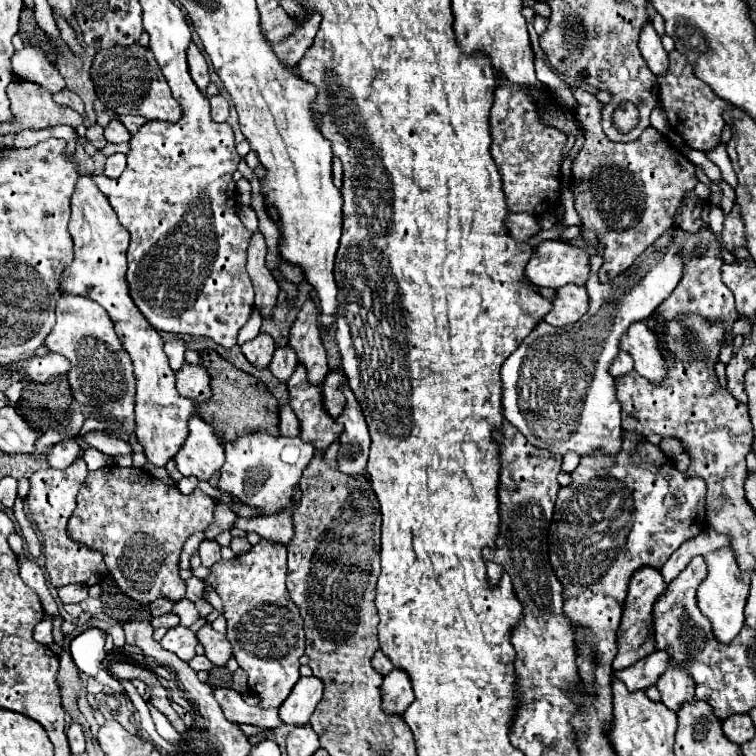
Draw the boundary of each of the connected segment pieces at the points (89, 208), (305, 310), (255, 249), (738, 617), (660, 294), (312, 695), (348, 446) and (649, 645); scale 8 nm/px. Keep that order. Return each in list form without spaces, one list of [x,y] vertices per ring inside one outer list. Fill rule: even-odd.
[[[80,175],[76,189],[72,193],[70,199],[70,207],[72,207],[72,217],[70,217],[70,235],[74,241],[74,261],[64,269],[62,277],[60,277],[60,291],[62,293],[72,293],[72,295],[84,295],[90,297],[92,301],[96,301],[98,305],[104,307],[104,311],[108,313],[108,317],[114,323],[114,331],[118,335],[118,339],[122,341],[124,349],[128,351],[130,359],[132,359],[132,367],[134,367],[134,377],[136,377],[136,439],[138,443],[144,447],[144,455],[146,459],[154,465],[154,467],[164,467],[168,463],[168,459],[172,459],[176,455],[176,449],[180,449],[180,445],[186,441],[188,437],[188,417],[194,415],[194,401],[188,401],[186,397],[182,397],[176,387],[174,387],[174,371],[168,365],[168,357],[164,353],[164,341],[160,339],[158,331],[152,329],[152,325],[148,325],[148,321],[144,321],[144,315],[138,313],[134,301],[130,299],[128,293],[128,283],[126,283],[126,249],[128,249],[128,231],[116,221],[114,217],[114,209],[108,205],[108,199],[100,193],[100,189],[94,185],[90,175]]]
[[[306,301],[300,309],[292,329],[288,347],[296,353],[298,363],[304,365],[308,373],[308,383],[320,385],[328,375],[328,359],[322,343],[322,333],[318,325],[318,309],[312,301]]]
[[[258,231],[252,235],[252,241],[248,247],[246,271],[250,275],[250,281],[252,281],[254,293],[256,293],[256,311],[262,317],[272,317],[280,287],[274,281],[274,277],[270,275],[270,271],[266,269],[264,257],[266,257],[266,243],[264,243],[262,233]]]
[[[720,547],[720,549],[704,555],[704,561],[708,567],[708,575],[696,589],[698,607],[710,619],[716,639],[722,643],[728,643],[740,633],[740,629],[746,623],[744,607],[746,607],[746,599],[748,599],[748,591],[750,591],[750,577],[748,577],[748,573],[740,571],[740,567],[736,565],[736,559],[732,557],[730,547]]]
[[[674,229],[662,233],[638,259],[636,263],[622,273],[622,277],[600,283],[596,257],[590,261],[590,277],[586,281],[586,291],[590,299],[590,307],[586,315],[568,325],[568,327],[552,327],[544,321],[530,331],[530,335],[520,343],[520,347],[504,361],[500,377],[502,377],[502,409],[504,417],[516,425],[516,429],[538,449],[546,449],[554,455],[576,453],[580,457],[592,455],[596,451],[604,455],[616,455],[622,449],[622,427],[620,427],[620,403],[616,401],[614,377],[608,373],[608,365],[618,355],[620,337],[624,331],[636,323],[646,321],[656,307],[670,297],[678,281],[682,279],[684,261],[680,257],[680,245],[674,243]]]
[[[302,677],[278,709],[282,723],[296,725],[296,727],[308,725],[312,711],[322,699],[322,691],[324,691],[324,685],[320,685],[316,677]]]
[[[348,383],[342,385],[342,393],[346,397],[346,407],[336,417],[336,423],[344,427],[340,435],[340,449],[338,449],[338,469],[350,477],[358,477],[358,475],[364,477],[368,475],[366,473],[368,449],[370,449],[368,425]]]
[[[638,569],[632,579],[630,579],[630,587],[628,587],[628,597],[624,601],[624,611],[622,611],[622,621],[616,633],[616,643],[618,643],[618,653],[612,661],[614,669],[624,669],[644,657],[648,657],[650,653],[656,651],[656,643],[652,637],[652,607],[656,603],[656,597],[662,595],[662,591],[666,589],[666,583],[660,575],[658,569]]]

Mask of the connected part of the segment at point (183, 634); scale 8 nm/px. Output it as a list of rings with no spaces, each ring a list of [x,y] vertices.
[[[172,627],[168,629],[168,633],[164,635],[164,639],[160,641],[160,645],[170,651],[170,653],[176,653],[182,661],[190,661],[196,653],[194,653],[194,647],[198,645],[198,639],[196,635],[188,629],[188,627]]]

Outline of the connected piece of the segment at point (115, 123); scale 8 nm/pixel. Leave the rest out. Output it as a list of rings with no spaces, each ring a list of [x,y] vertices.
[[[112,119],[106,125],[104,137],[106,137],[108,143],[124,143],[124,141],[130,141],[130,133],[124,129],[124,125],[118,119]]]

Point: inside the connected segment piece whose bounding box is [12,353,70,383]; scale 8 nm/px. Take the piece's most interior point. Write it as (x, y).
(38, 369)

